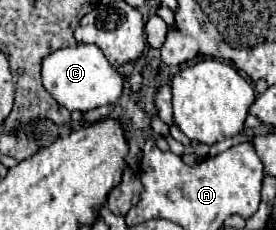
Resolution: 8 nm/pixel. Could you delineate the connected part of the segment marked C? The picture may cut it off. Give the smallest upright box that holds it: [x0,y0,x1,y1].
[42,44,124,112]

